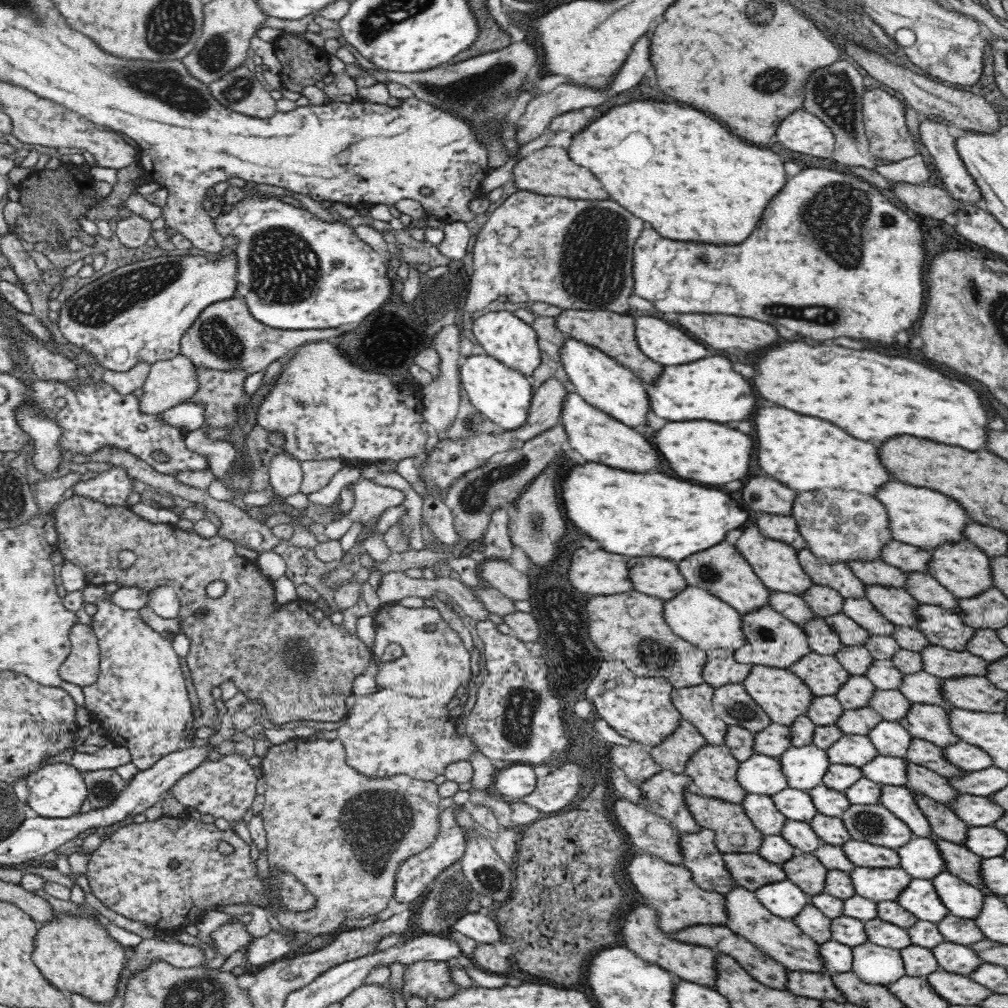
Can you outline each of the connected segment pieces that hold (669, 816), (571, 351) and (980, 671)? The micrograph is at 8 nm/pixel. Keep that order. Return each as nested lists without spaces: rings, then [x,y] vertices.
[[[662,770],[652,778],[638,784],[643,794],[642,806],[670,821],[682,834],[697,833],[702,830],[702,826],[695,821],[685,801],[685,792],[690,783],[692,783],[692,778],[684,773],[676,774],[669,770]]]
[[[569,337],[560,349],[561,364],[564,364],[570,382],[588,404],[620,420],[626,426],[646,426],[650,400],[642,380],[636,378],[631,369],[622,366],[600,349],[572,337]]]
[[[928,645],[921,652],[923,670],[942,680],[967,676],[987,676],[987,660],[966,651],[955,651]]]

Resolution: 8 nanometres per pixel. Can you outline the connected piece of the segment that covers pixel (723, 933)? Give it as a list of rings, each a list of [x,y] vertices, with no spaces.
[[[696,925],[669,935],[672,939],[676,939],[679,942],[694,946],[704,946],[709,949],[714,949],[719,954],[731,956],[736,962],[740,963],[740,966],[742,966],[744,970],[748,971],[750,976],[753,976],[758,980],[758,982],[773,989],[787,990],[788,969],[786,969],[786,966],[781,962],[774,960],[774,958],[768,956],[768,954],[765,954],[762,950],[759,950],[759,948],[756,945],[751,944],[747,938],[730,930],[730,927],[728,926]]]

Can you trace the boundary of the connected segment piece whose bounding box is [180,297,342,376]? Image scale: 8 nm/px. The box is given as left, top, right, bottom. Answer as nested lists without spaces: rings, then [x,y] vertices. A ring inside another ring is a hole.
[[[232,297],[206,306],[190,328],[181,336],[180,354],[192,361],[199,368],[214,370],[244,371],[246,376],[260,372],[270,366],[274,360],[288,355],[289,351],[302,344],[319,340],[342,340],[330,338],[340,336],[340,330],[312,329],[312,330],[282,330],[262,324],[254,318],[248,305],[240,297]]]

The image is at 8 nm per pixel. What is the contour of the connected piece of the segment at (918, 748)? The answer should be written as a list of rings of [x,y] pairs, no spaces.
[[[913,738],[905,758],[915,765],[924,766],[948,780],[957,779],[969,773],[967,770],[954,766],[951,760],[945,757],[942,748],[918,738]]]

